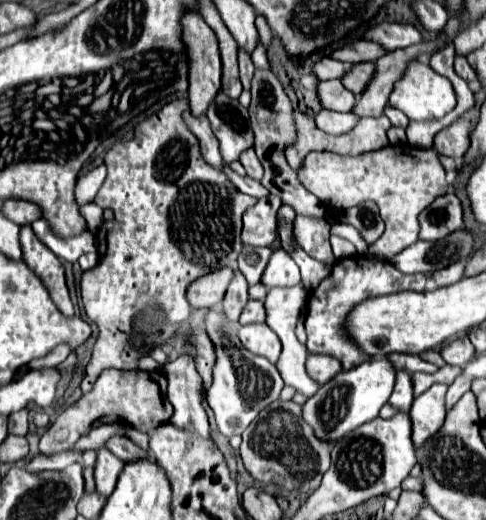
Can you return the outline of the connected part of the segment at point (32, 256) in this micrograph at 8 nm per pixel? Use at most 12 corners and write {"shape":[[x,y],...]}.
{"shape":[[21,227],[24,263],[40,277],[62,315],[72,317],[61,261]]}

